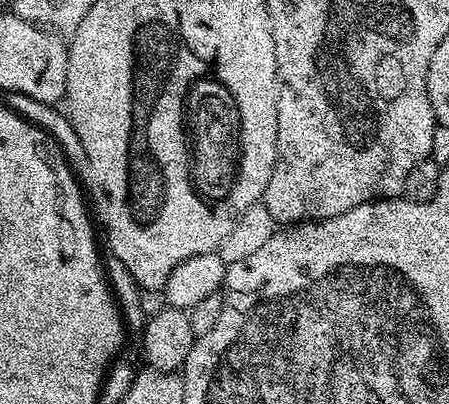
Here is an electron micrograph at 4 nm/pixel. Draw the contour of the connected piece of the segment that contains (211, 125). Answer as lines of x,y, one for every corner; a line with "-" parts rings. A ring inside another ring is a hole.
198,58
198,62
202,62
202,66
198,66
202,74
194,78
194,86
198,86
198,90
186,90
186,98
179,101
179,131
188,189
197,202
206,202
207,211
221,202
234,184
240,157
240,123
236,104
222,82
218,81
218,90
214,90
214,94
206,94
206,90
202,90
206,82
218,80
218,77
206,63
206,58

